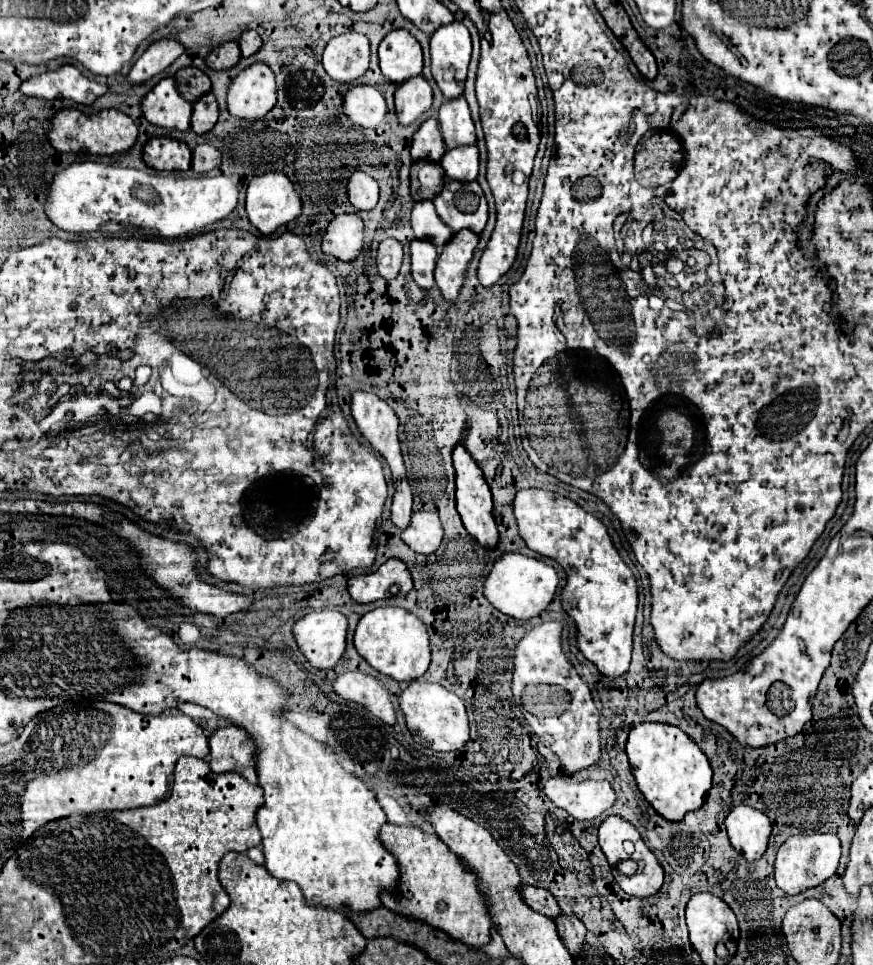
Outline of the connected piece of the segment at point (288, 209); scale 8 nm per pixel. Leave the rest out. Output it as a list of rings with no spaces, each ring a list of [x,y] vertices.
[[[268,172],[250,180],[246,212],[250,222],[268,236],[278,226],[298,218],[302,214],[302,202],[286,174]]]

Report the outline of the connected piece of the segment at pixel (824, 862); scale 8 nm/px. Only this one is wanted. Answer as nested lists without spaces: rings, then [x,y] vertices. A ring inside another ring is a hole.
[[[812,834],[812,836],[792,836],[788,838],[776,854],[774,874],[776,884],[780,890],[784,890],[788,896],[800,894],[808,888],[814,888],[822,882],[826,882],[830,876],[836,874],[838,862],[840,862],[840,840],[836,834]]]

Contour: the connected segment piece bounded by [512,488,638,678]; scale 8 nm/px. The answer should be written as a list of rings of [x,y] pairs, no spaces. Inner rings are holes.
[[[518,490],[514,502],[518,532],[526,546],[554,558],[566,572],[562,608],[576,624],[576,646],[600,674],[618,678],[628,672],[632,654],[632,628],[638,606],[638,588],[632,570],[622,562],[606,526],[576,502],[548,490]]]

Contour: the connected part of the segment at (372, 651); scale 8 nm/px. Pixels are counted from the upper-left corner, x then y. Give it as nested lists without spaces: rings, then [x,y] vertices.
[[[382,606],[364,614],[354,632],[354,648],[372,668],[396,682],[412,682],[424,676],[430,666],[426,626],[412,612],[396,606]]]

